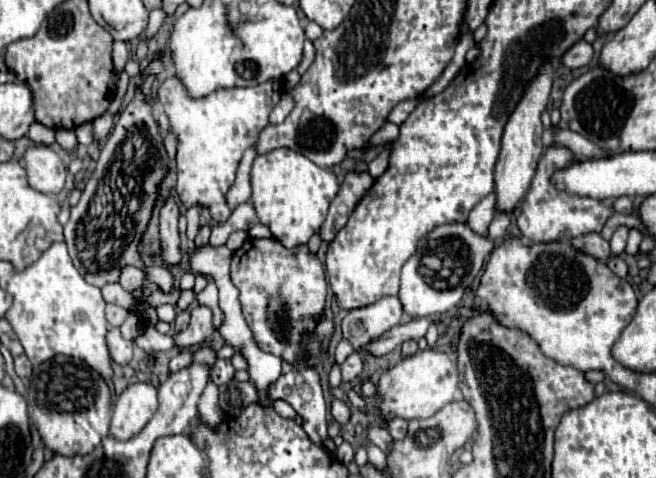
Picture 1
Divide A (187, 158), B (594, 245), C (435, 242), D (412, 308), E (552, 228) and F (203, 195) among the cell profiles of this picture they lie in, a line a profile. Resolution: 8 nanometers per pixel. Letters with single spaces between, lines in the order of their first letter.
A F
B
C D
E

